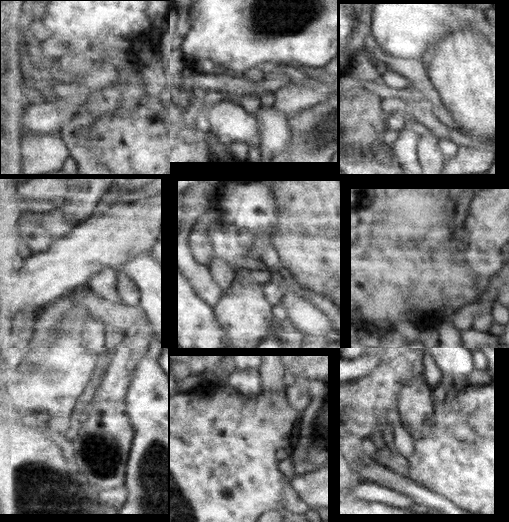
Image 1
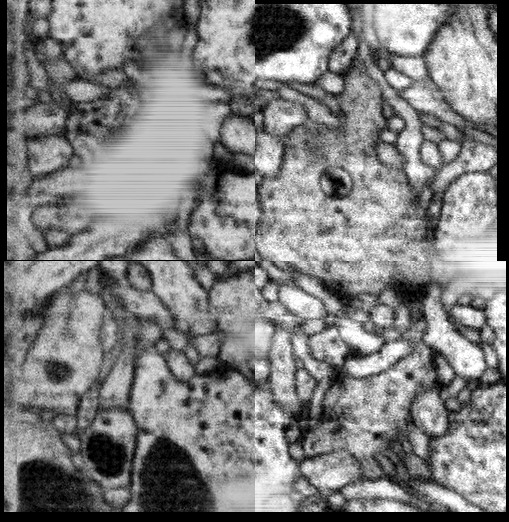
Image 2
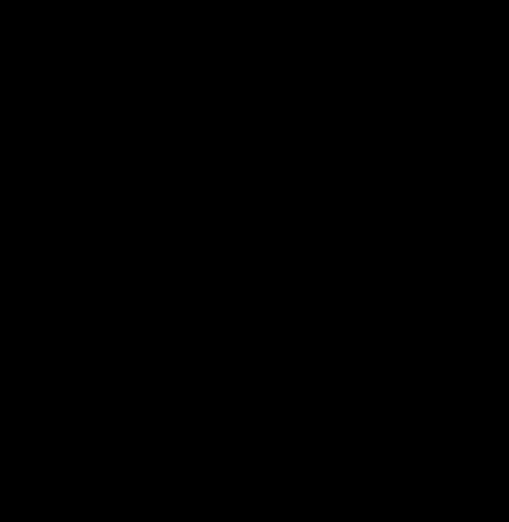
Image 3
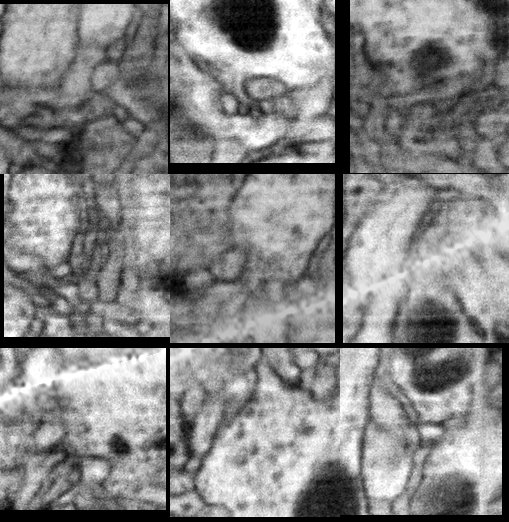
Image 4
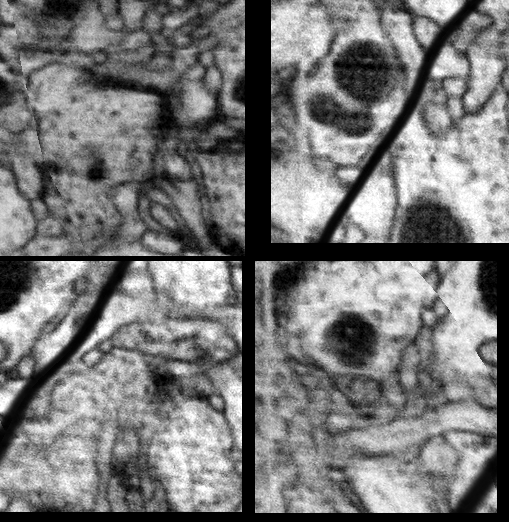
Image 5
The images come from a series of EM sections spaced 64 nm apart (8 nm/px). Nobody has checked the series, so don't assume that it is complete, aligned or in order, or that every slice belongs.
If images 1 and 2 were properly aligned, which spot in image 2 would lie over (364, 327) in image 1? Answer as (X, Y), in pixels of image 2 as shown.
(349, 302)

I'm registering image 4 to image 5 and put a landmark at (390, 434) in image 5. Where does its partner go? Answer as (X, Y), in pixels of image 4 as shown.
(399, 157)

